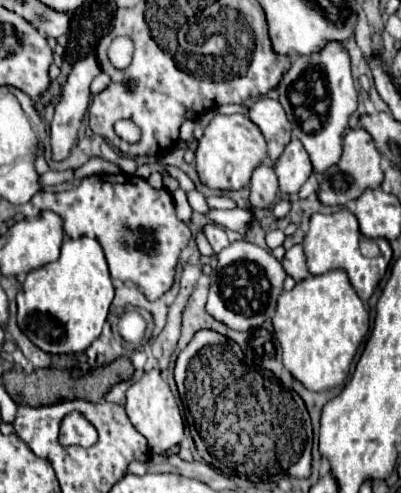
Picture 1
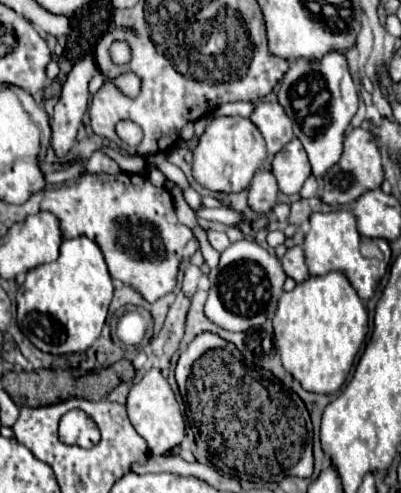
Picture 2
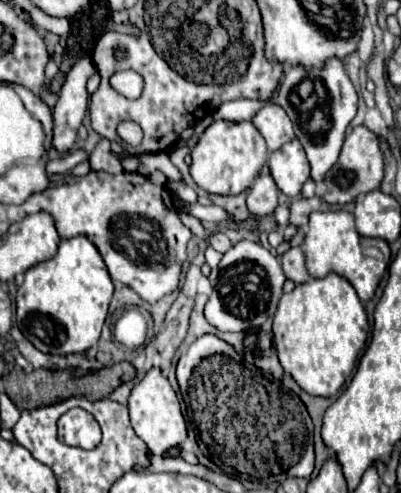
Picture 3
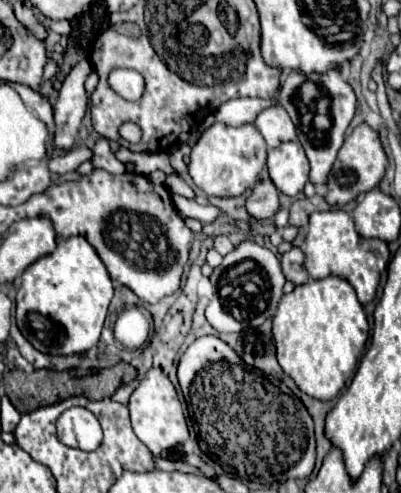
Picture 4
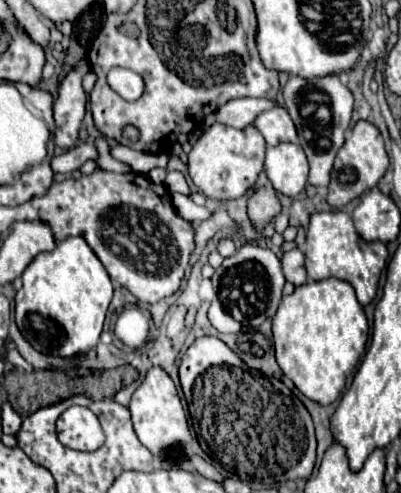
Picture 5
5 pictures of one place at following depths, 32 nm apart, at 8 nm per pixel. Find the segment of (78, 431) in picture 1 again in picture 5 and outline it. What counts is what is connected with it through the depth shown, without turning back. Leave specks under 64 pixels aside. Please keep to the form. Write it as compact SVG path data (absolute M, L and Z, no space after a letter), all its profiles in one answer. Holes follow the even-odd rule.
M72 406L58 418L58 440L80 451L95 451L104 444L98 418L84 406Z

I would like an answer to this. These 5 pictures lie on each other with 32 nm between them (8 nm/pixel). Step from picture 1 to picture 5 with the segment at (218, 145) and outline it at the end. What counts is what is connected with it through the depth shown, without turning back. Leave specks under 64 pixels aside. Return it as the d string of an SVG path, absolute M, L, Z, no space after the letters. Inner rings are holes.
M212 124L198 142L192 146L188 154L188 172L192 182L208 196L216 200L232 200L240 198L248 188L252 188L258 180L258 174L264 170L266 156L266 140L256 132L254 126L232 128L226 124Z

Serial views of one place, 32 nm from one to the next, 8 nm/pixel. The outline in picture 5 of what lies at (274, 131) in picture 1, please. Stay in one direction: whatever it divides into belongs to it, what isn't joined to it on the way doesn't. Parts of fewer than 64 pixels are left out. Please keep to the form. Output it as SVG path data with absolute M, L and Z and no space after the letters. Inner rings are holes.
M276 104L274 108L262 112L254 120L254 126L262 132L268 146L278 146L282 142L298 142L296 126L292 124L292 118L288 116L284 106Z

